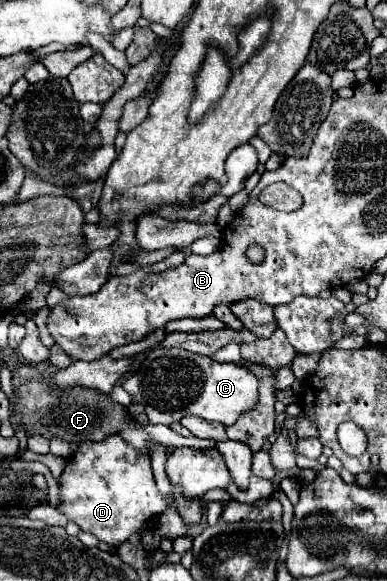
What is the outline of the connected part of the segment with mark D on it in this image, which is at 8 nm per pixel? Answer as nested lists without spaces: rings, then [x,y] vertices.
[[[119,435],[107,437],[105,441],[83,441],[79,445],[79,451],[69,457],[67,467],[61,475],[61,497],[63,497],[63,505],[59,507],[65,517],[69,521],[75,521],[83,531],[95,535],[99,541],[109,543],[109,545],[121,545],[123,541],[127,541],[127,537],[135,531],[143,531],[145,529],[145,521],[153,515],[163,513],[167,507],[177,507],[179,515],[185,519],[185,523],[199,523],[201,521],[201,501],[199,499],[189,499],[189,497],[181,497],[181,493],[177,493],[177,489],[173,489],[173,497],[165,499],[157,487],[155,487],[155,479],[151,473],[151,459],[143,453],[139,453],[137,449],[133,449],[131,445],[127,445],[123,439],[119,439]]]

